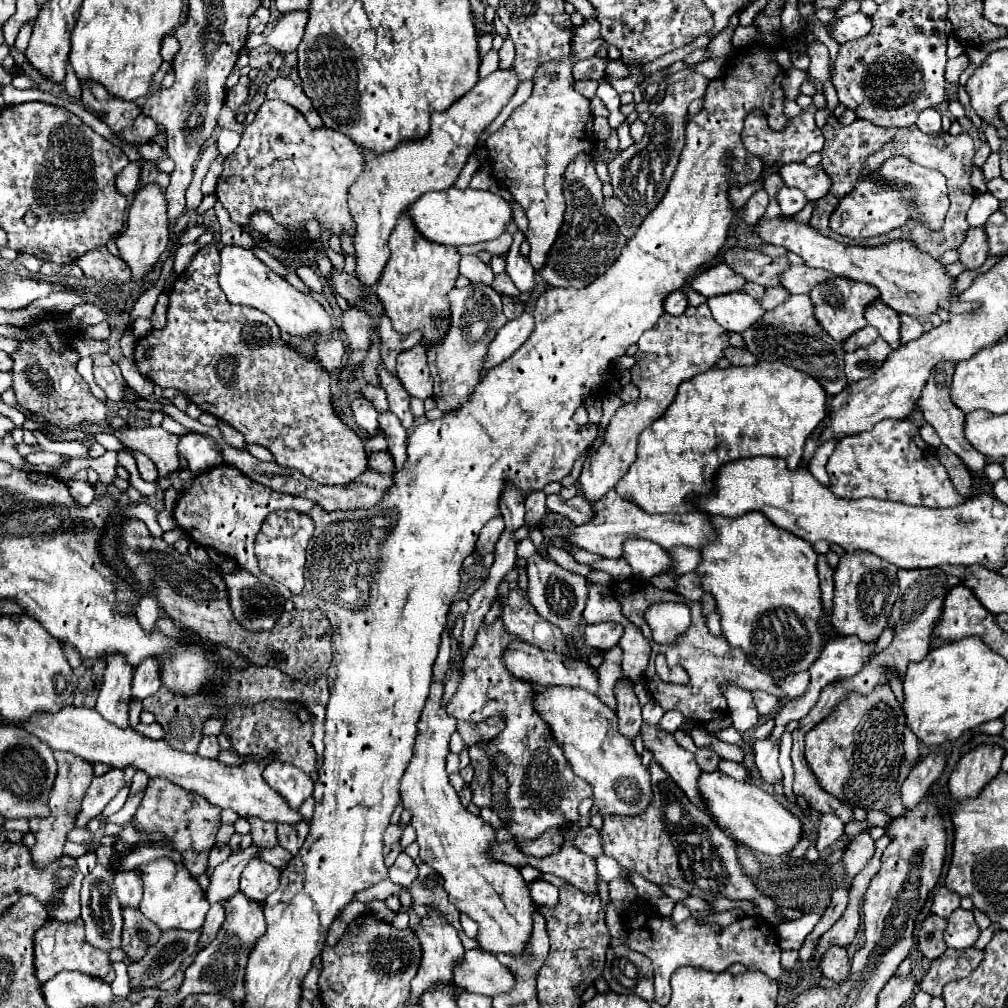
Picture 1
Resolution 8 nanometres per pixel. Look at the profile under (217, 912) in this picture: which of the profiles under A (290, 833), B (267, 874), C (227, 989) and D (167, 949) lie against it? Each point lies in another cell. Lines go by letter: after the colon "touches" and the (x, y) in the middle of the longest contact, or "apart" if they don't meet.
A: apart
B: apart
C: touches (219, 928)
D: touches (196, 940)

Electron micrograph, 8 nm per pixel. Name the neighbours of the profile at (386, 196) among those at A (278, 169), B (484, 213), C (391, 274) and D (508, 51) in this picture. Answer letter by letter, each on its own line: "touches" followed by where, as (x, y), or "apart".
A: touches (348, 195)
B: touches (427, 192)
C: touches (388, 247)
D: touches (505, 67)

